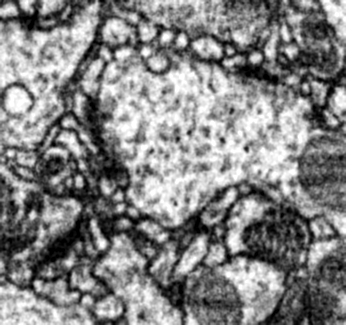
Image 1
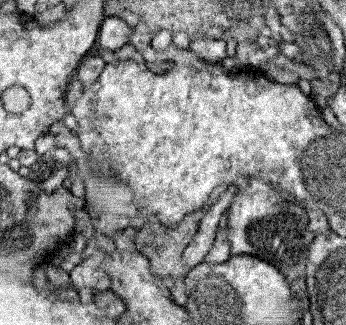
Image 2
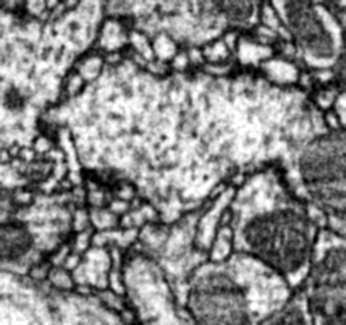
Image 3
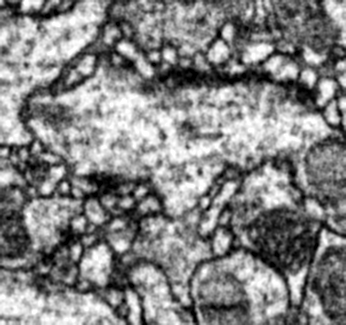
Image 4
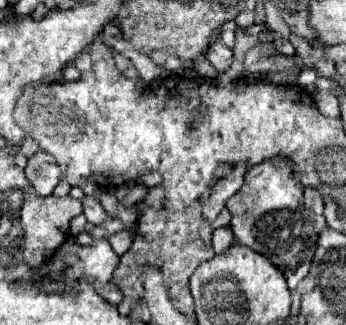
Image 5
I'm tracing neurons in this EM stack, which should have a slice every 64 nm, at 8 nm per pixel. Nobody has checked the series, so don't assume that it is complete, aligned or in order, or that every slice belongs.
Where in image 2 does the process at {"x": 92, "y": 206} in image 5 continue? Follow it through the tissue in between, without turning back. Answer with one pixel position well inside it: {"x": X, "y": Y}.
{"x": 111, "y": 224}

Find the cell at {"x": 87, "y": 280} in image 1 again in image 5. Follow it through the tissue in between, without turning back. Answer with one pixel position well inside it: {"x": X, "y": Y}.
{"x": 100, "y": 258}

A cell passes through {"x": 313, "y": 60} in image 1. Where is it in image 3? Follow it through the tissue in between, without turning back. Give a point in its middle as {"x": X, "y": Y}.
{"x": 315, "y": 30}

